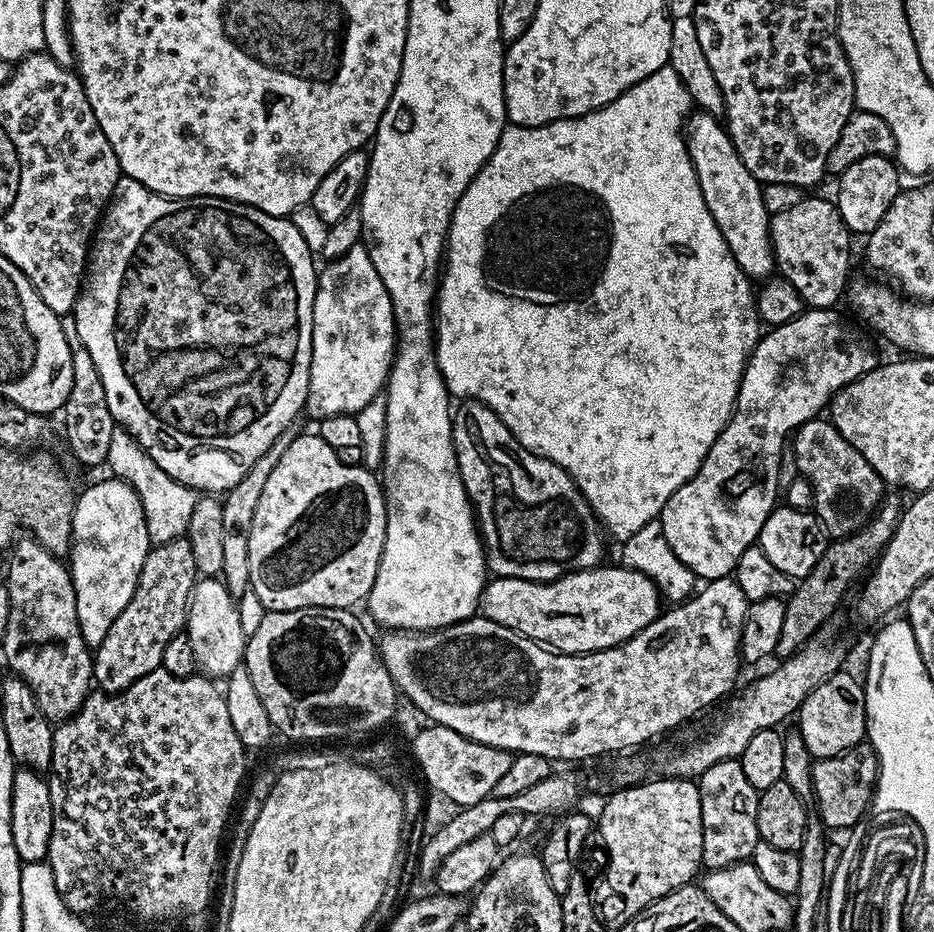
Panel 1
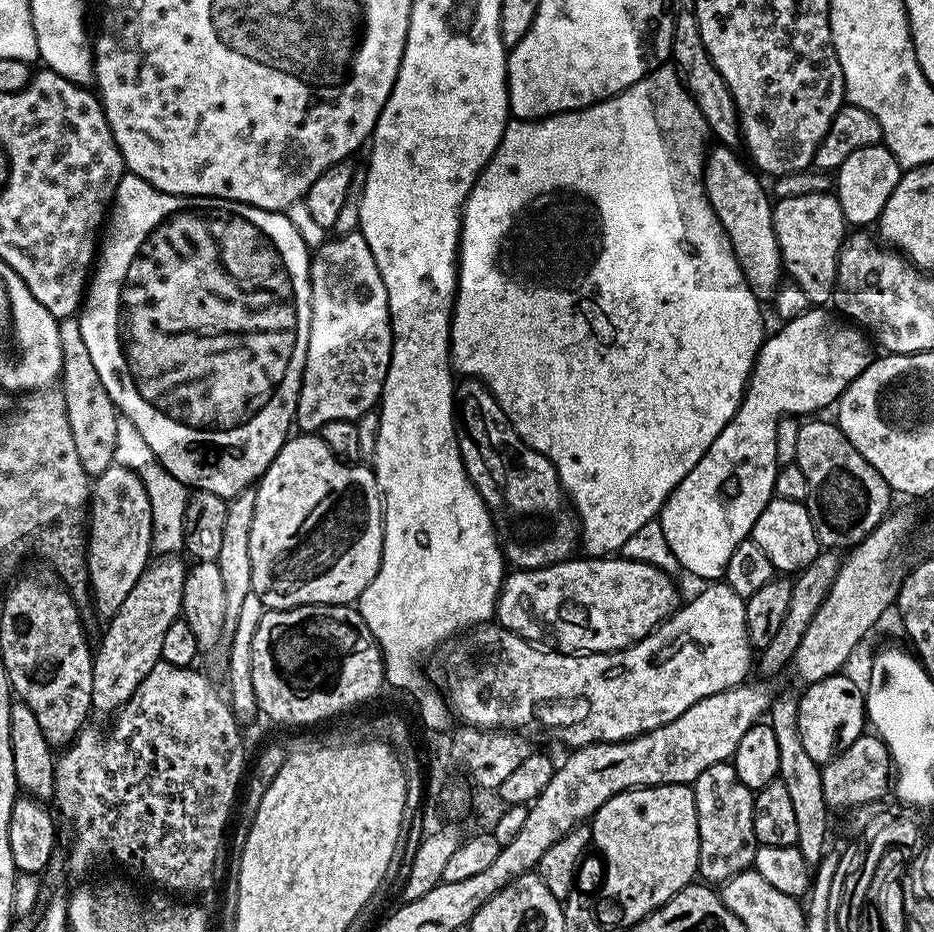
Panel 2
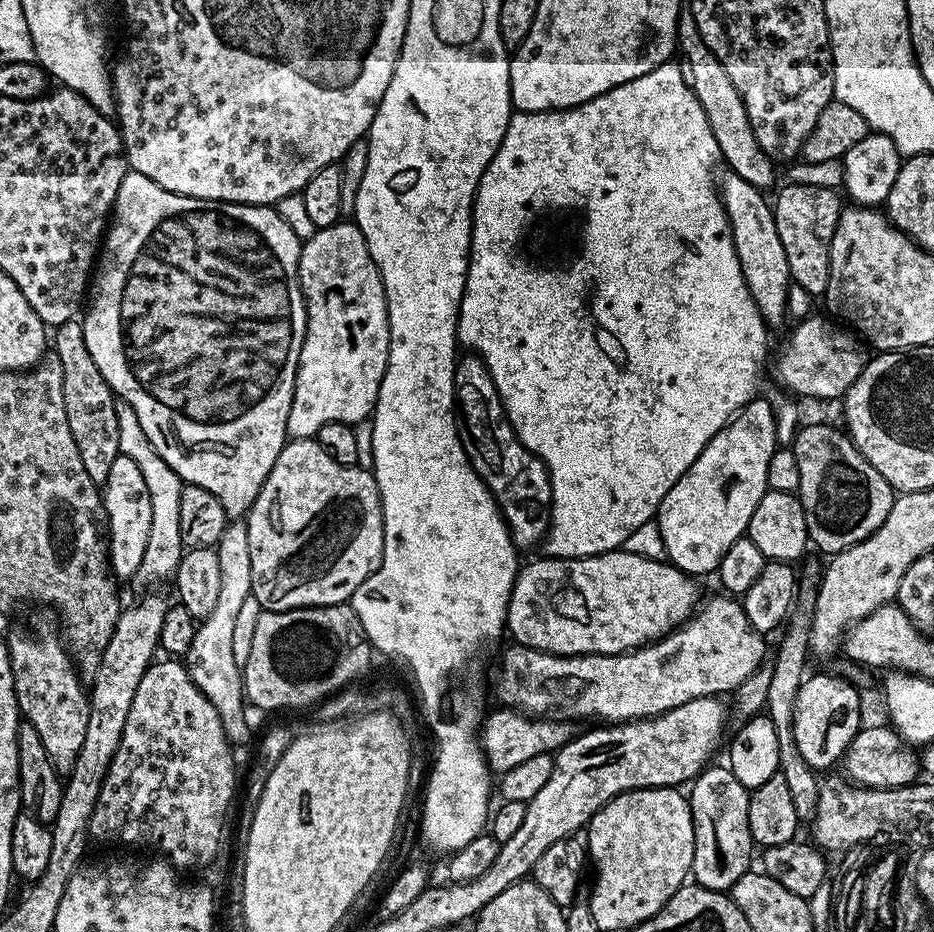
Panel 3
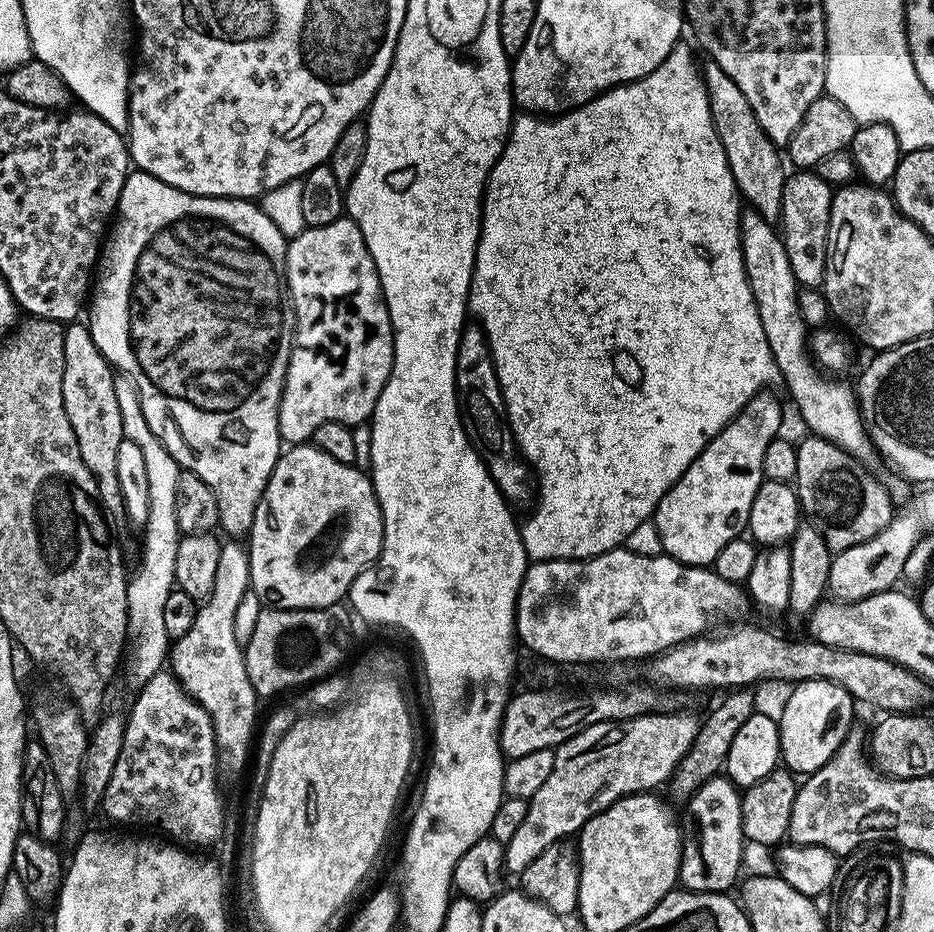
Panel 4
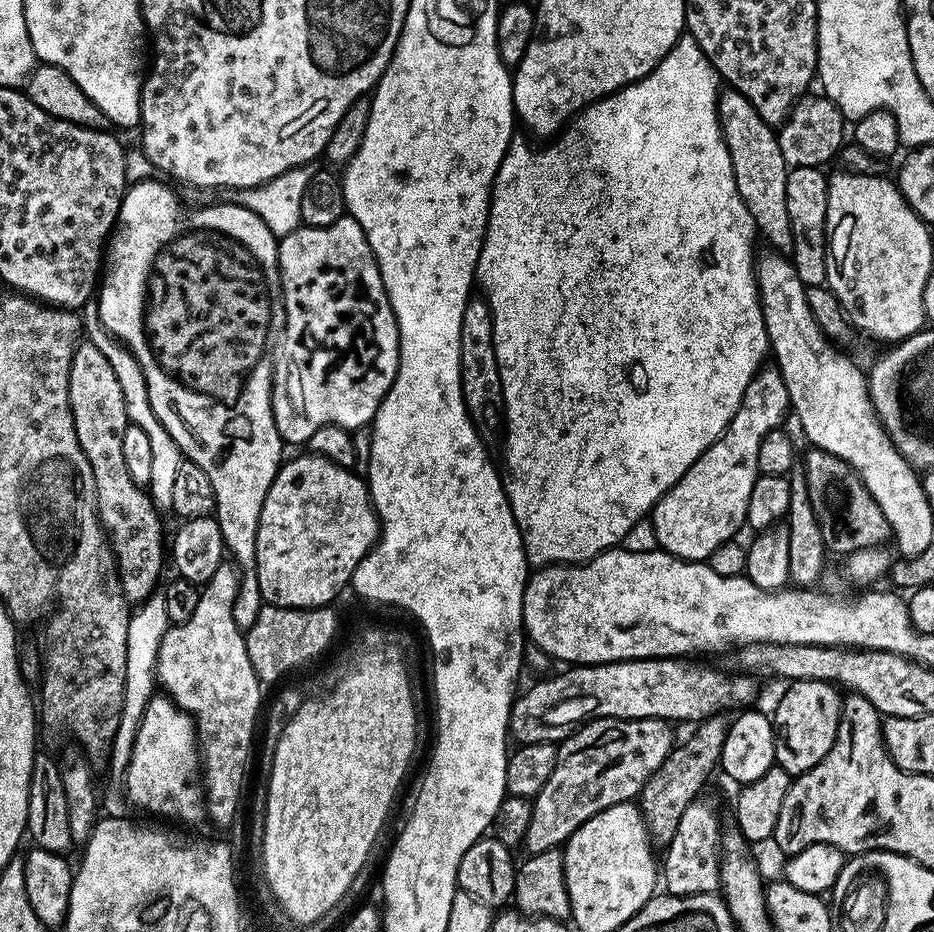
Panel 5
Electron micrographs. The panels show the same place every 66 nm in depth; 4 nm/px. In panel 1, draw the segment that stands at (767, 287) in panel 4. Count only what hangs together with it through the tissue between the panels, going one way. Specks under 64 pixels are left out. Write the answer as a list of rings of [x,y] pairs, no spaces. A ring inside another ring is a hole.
[[[693,111],[686,120],[688,153],[702,190],[706,206],[734,254],[734,262],[753,281],[760,282],[773,275],[776,259],[772,253],[772,230],[766,204],[762,202],[760,181],[746,170],[746,162],[738,158],[738,150],[728,137],[727,127],[709,112]]]

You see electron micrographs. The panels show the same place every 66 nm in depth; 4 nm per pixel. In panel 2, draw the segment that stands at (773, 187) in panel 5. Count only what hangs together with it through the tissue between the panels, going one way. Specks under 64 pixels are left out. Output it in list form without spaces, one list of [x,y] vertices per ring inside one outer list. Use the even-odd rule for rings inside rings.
[[[688,10],[681,16],[675,17],[672,26],[672,55],[671,63],[680,73],[684,87],[692,96],[692,101],[702,114],[707,131],[717,136],[719,143],[724,146],[736,146],[741,143],[740,115],[736,113],[736,103],[710,54],[706,54],[706,46],[702,46],[702,34],[698,30],[695,11]]]

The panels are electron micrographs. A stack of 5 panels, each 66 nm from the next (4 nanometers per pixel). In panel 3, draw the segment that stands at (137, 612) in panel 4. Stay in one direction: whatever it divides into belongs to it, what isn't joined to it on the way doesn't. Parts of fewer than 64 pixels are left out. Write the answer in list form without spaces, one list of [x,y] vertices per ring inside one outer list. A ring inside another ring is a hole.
[[[117,399],[118,442],[120,455],[134,458],[138,470],[142,470],[142,478],[146,478],[146,490],[150,490],[150,538],[146,538],[146,554],[142,554],[142,562],[138,566],[134,580],[140,583],[144,590],[152,590],[155,584],[163,580],[171,581],[176,575],[176,567],[184,557],[185,546],[182,542],[182,529],[178,522],[178,509],[182,503],[184,481],[150,446],[142,426],[138,426],[138,414],[124,400]]]

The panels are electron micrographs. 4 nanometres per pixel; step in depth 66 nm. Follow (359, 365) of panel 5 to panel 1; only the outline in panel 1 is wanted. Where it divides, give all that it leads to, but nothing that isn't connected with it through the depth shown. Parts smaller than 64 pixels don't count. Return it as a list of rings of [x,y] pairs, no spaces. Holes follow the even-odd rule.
[[[363,243],[321,267],[312,311],[312,357],[307,415],[353,415],[385,391],[398,347],[392,299]]]

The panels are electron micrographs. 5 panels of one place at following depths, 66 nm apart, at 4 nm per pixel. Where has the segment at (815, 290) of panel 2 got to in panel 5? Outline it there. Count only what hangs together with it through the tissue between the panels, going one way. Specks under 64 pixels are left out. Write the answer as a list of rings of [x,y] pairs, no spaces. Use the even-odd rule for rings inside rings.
[[[802,166],[789,171],[786,178],[786,206],[790,213],[791,229],[794,230],[794,242],[790,259],[798,278],[808,288],[821,287],[828,278],[828,238],[826,198],[828,197],[828,176],[820,168]]]

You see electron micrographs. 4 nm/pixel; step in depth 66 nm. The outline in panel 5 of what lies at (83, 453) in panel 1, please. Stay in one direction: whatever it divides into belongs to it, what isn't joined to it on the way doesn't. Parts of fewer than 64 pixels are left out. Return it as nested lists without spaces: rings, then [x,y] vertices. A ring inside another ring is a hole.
[[[77,343],[70,362],[68,401],[72,407],[72,421],[94,474],[96,513],[100,515],[106,539],[112,546],[120,588],[129,602],[140,602],[153,591],[152,583],[160,572],[160,559],[166,556],[166,540],[160,537],[161,513],[152,503],[151,495],[130,478],[126,460],[122,458],[122,438],[130,421],[122,386],[118,386],[118,374],[114,374],[114,366],[110,366],[106,354],[98,350],[96,343],[84,343]]]

